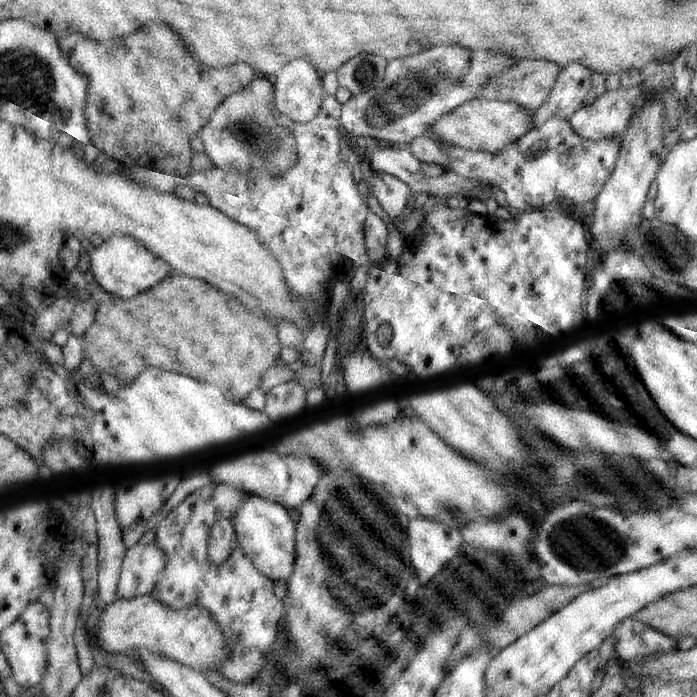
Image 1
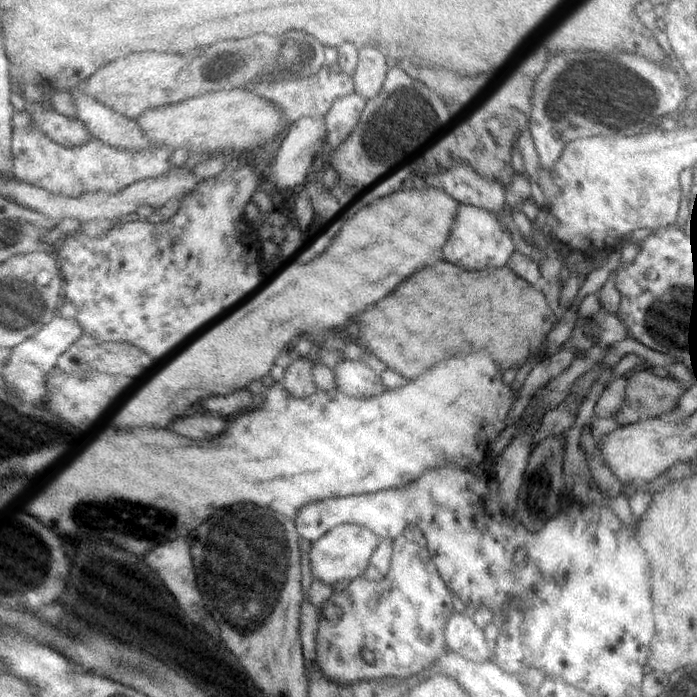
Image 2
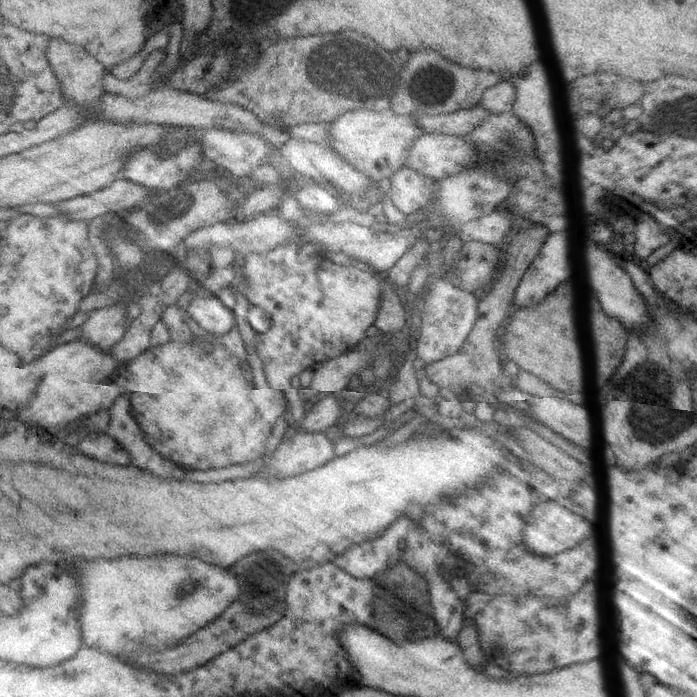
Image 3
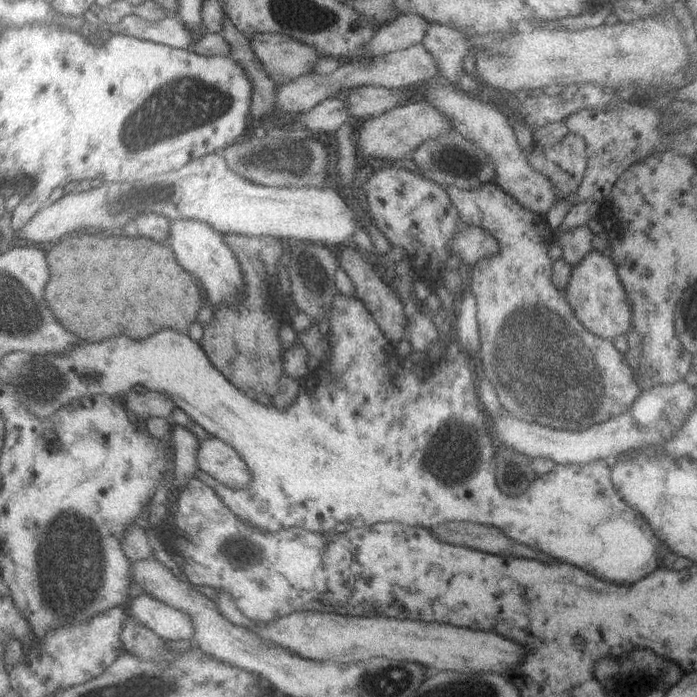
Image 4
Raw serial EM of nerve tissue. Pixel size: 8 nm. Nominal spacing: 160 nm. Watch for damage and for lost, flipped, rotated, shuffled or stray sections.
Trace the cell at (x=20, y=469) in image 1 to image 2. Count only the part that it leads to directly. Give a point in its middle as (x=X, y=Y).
(x=648, y=394)

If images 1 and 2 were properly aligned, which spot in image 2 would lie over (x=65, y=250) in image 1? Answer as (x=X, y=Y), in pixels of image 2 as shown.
(x=539, y=226)

